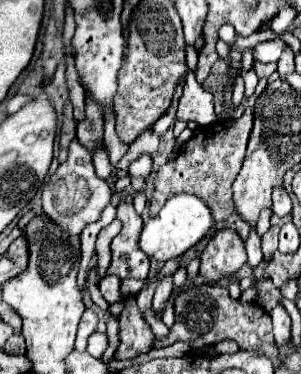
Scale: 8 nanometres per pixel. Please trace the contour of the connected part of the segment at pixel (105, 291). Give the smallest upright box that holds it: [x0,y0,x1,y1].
[99,276,121,304]

